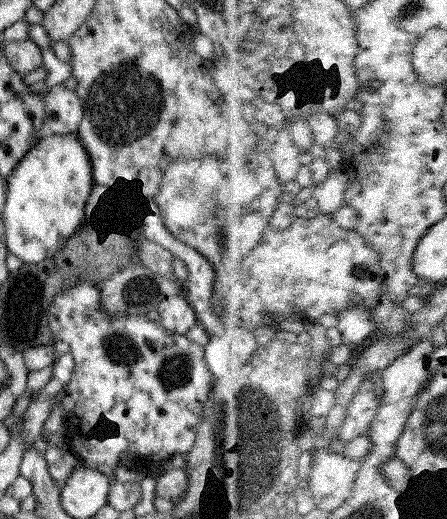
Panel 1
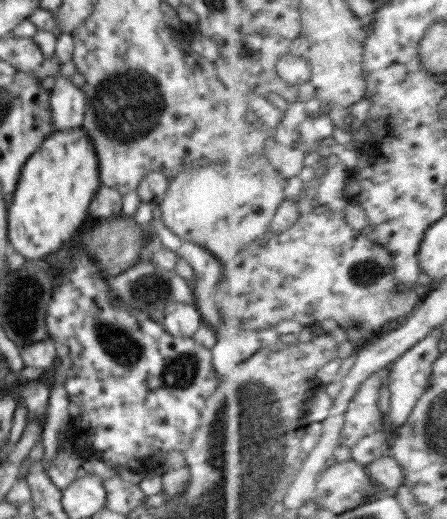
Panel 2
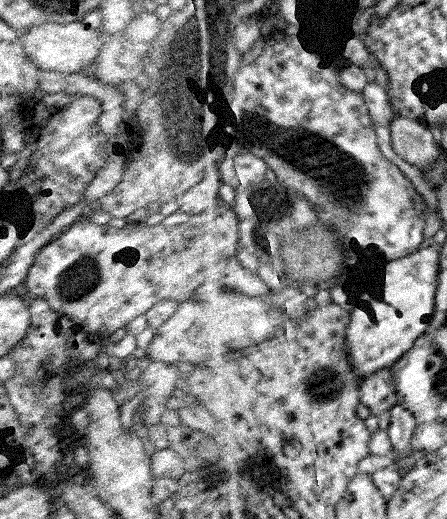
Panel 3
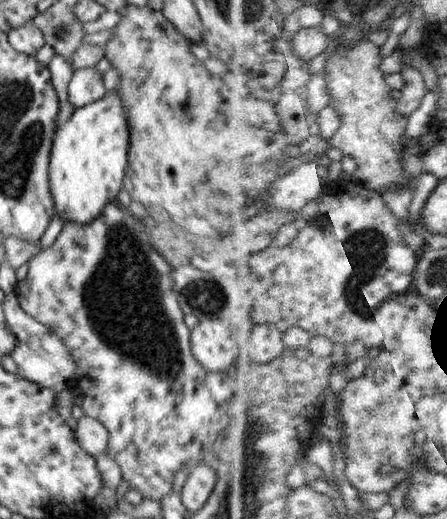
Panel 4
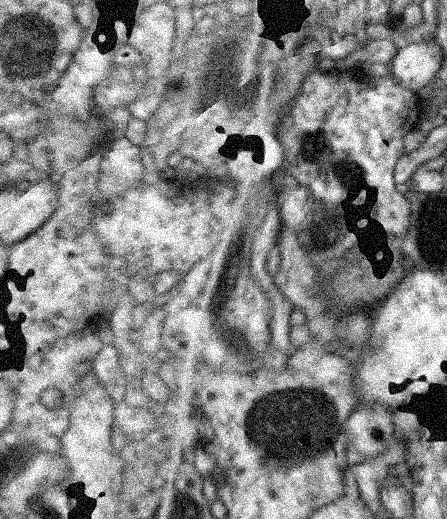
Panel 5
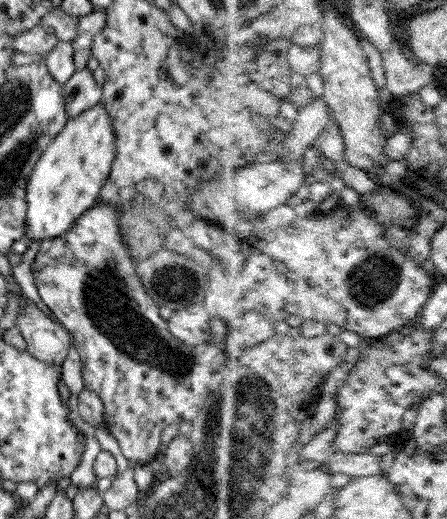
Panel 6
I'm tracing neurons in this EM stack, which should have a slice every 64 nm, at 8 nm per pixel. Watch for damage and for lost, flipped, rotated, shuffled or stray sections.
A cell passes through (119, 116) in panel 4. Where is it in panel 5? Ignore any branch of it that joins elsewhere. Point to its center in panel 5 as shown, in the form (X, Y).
(418, 332)

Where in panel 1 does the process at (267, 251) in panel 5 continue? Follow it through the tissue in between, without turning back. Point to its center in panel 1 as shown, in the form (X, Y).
(199, 287)

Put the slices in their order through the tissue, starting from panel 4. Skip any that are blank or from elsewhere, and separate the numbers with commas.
4, 6, 3, 2, 1, 5

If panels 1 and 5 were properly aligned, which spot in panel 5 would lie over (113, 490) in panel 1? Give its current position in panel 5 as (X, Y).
(390, 58)

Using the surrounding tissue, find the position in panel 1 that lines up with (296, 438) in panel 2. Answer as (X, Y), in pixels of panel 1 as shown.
(296, 438)

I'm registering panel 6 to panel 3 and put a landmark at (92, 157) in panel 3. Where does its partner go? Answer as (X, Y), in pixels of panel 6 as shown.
(351, 395)

